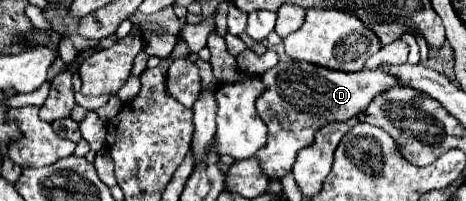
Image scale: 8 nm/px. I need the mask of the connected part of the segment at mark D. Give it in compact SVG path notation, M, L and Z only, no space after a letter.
M279 62L275 68L267 70L261 80L267 90L257 98L257 114L267 124L267 144L255 154L261 168L269 176L285 176L291 172L297 152L305 146L313 144L313 138L321 126L329 122L343 122L351 116L357 116L377 94L389 90L389 86L397 86L399 78L387 72L341 72L341 70L325 70L321 66L313 66L307 62Z

